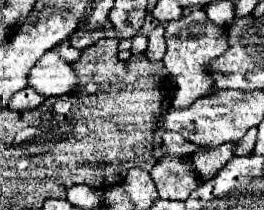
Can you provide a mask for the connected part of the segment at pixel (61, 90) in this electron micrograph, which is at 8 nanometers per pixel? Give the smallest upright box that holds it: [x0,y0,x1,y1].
[28,49,80,97]

